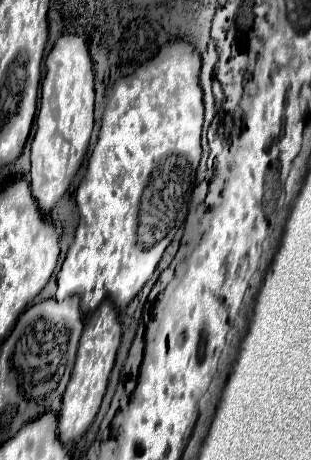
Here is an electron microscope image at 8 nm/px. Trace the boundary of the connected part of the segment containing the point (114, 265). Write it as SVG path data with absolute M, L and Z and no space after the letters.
M173 39L169 41L167 45L163 45L159 49L159 53L143 63L135 73L127 75L127 77L119 77L115 81L115 85L111 87L111 93L107 97L107 105L105 105L105 111L103 111L103 121L101 121L101 131L99 131L99 139L97 139L97 145L87 161L87 173L85 173L85 179L81 181L77 193L75 193L75 201L77 201L77 207L79 207L79 227L77 227L77 233L75 233L75 241L71 243L69 251L67 251L67 257L61 265L61 271L59 271L59 277L57 277L57 295L55 299L65 299L69 295L79 295L81 297L81 311L87 315L91 311L95 311L95 307L105 299L109 297L113 301L113 305L117 309L125 309L129 305L129 301L141 291L141 287L145 285L145 281L153 275L161 255L165 249L159 249L159 251L145 251L137 245L137 205L139 205L139 199L143 195L143 189L147 187L149 183L149 175L153 171L153 167L157 167L161 161L167 161L171 159L171 165L173 167L199 167L199 161L201 161L201 127L203 127L203 91L199 87L199 67L201 67L201 59L199 59L199 53L195 51L195 47L189 43L189 41L183 41L183 39Z

